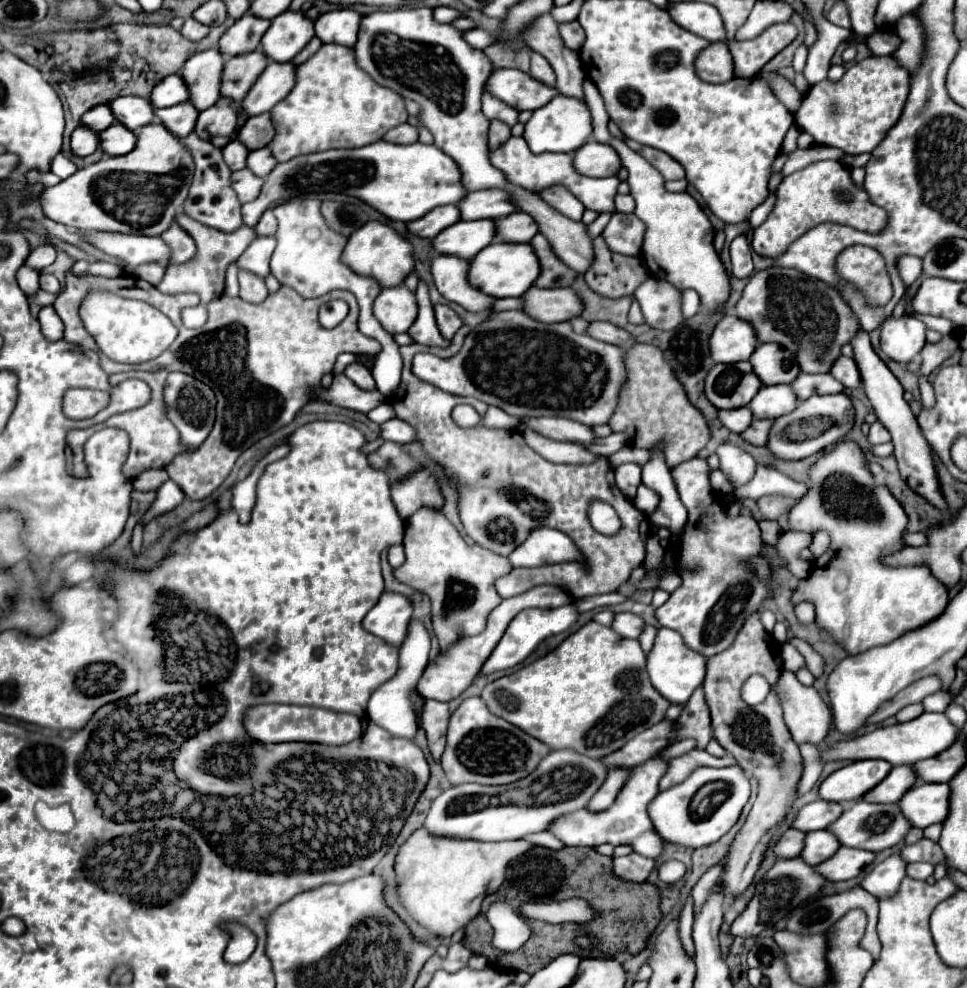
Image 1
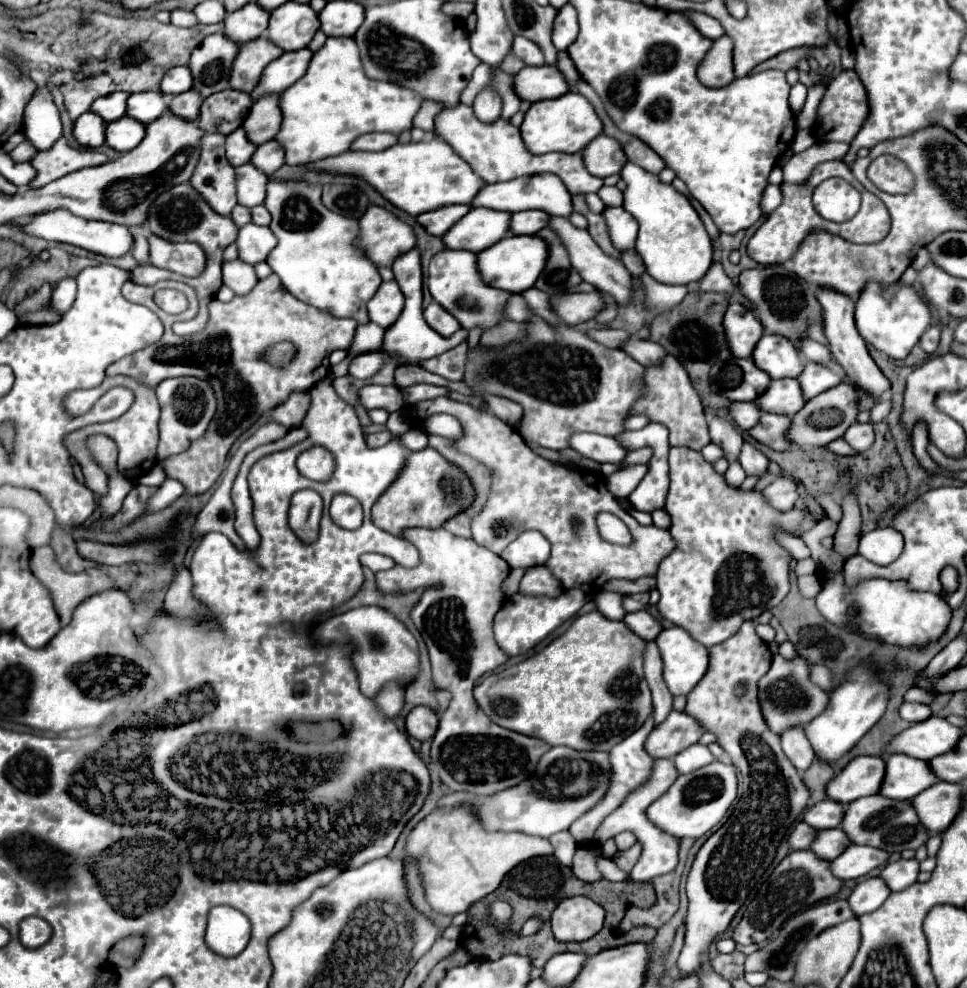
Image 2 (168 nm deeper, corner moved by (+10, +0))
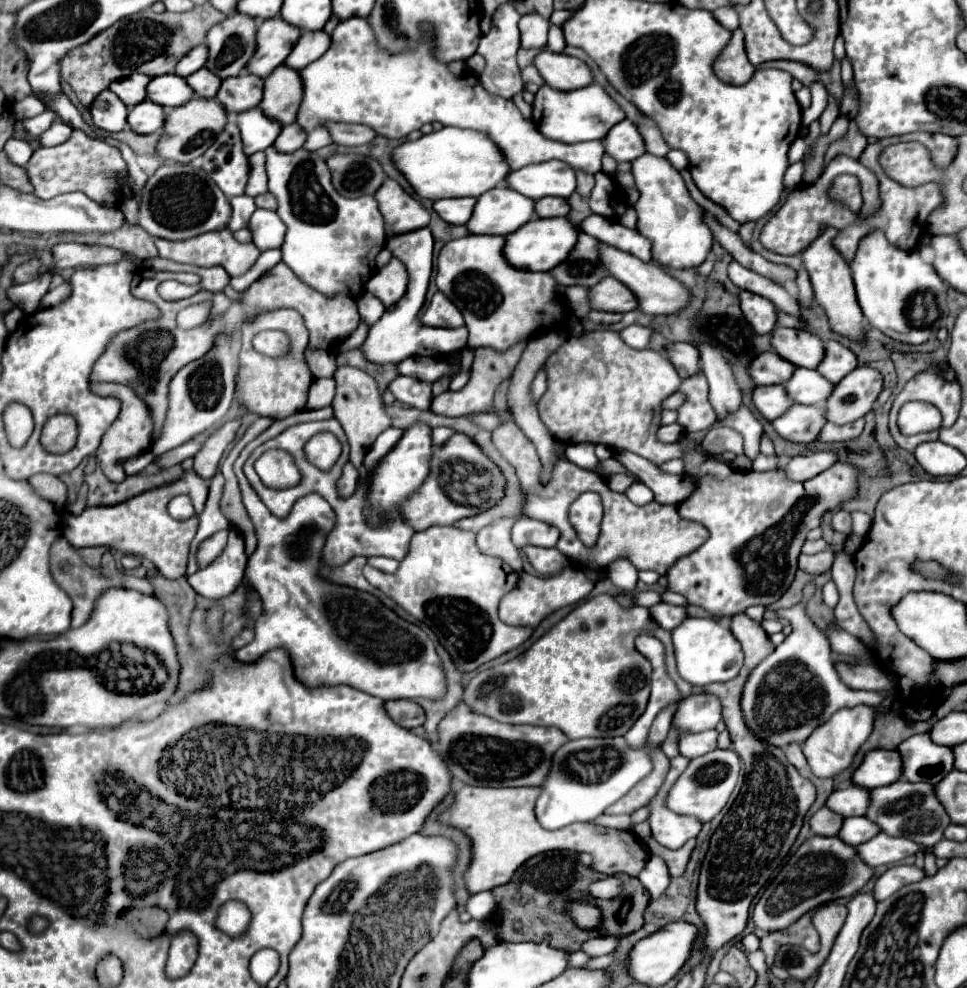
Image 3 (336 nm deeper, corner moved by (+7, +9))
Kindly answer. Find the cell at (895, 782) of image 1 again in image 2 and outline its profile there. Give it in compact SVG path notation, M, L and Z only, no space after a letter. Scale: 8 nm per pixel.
M892 754L886 760L886 776L880 794L886 798L910 800L936 784L936 774L930 764L918 758L908 758L906 754Z

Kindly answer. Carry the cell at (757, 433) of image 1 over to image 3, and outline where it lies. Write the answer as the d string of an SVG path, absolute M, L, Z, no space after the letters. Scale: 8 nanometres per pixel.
M791 405L771 425L787 441L813 443L825 425L821 409L821 405Z

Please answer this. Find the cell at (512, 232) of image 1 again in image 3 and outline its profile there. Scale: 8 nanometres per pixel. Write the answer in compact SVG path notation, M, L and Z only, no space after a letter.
M543 197L535 201L535 215L537 217L565 217L569 213L567 199L561 197Z

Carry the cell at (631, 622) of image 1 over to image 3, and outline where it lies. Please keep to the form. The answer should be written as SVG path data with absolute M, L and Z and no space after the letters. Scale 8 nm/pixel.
M659 603L659 605L649 607L649 613L655 619L655 623L667 631L675 629L687 617L685 607L675 607L675 605L667 605L667 603Z

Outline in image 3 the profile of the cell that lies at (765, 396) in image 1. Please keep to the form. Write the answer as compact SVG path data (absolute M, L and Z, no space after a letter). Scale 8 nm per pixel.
M795 369L791 379L785 383L787 397L801 405L823 405L829 397L833 383L821 377L813 369Z

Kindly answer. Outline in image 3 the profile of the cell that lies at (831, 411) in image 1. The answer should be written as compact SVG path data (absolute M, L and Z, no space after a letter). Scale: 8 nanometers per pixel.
M857 367L843 377L825 401L825 419L835 425L853 423L865 417L883 389L879 371L871 367Z

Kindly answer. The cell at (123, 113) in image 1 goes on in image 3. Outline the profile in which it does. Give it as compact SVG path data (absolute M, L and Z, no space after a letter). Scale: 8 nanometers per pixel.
M161 75L153 77L147 85L147 99L155 101L161 107L179 107L193 97L191 87L185 79L177 75Z

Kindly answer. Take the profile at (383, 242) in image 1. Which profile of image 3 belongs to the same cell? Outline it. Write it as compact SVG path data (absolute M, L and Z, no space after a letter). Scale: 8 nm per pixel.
M385 179L385 183L379 187L379 193L375 193L375 199L385 219L387 237L411 233L427 227L429 223L429 213L425 211L425 207L391 179Z

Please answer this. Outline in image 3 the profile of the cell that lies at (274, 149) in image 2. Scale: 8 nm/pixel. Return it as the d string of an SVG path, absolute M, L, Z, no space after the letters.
M291 123L287 127L281 129L279 137L275 139L273 147L279 151L279 153L295 153L297 149L301 149L305 141L305 135L303 135L303 129L297 125L297 123Z

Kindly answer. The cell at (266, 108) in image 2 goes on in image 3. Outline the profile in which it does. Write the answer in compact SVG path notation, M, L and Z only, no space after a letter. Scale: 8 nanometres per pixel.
M279 65L267 79L263 87L263 99L259 107L263 115L279 125L289 125L295 121L297 109L301 105L303 83L299 71Z

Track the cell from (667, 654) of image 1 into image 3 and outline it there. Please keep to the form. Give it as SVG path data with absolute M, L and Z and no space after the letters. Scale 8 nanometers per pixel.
M687 617L679 627L671 631L673 647L675 647L675 659L677 659L677 671L679 675L691 683L691 685L709 685L715 681L729 681L739 675L739 669L743 665L743 651L729 627L723 627L715 619L699 619L699 617Z

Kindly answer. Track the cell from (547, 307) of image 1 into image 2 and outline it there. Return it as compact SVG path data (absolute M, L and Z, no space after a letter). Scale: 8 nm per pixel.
M598 290L588 294L556 294L550 304L564 324L576 326L596 318L596 314L604 310L604 294Z

